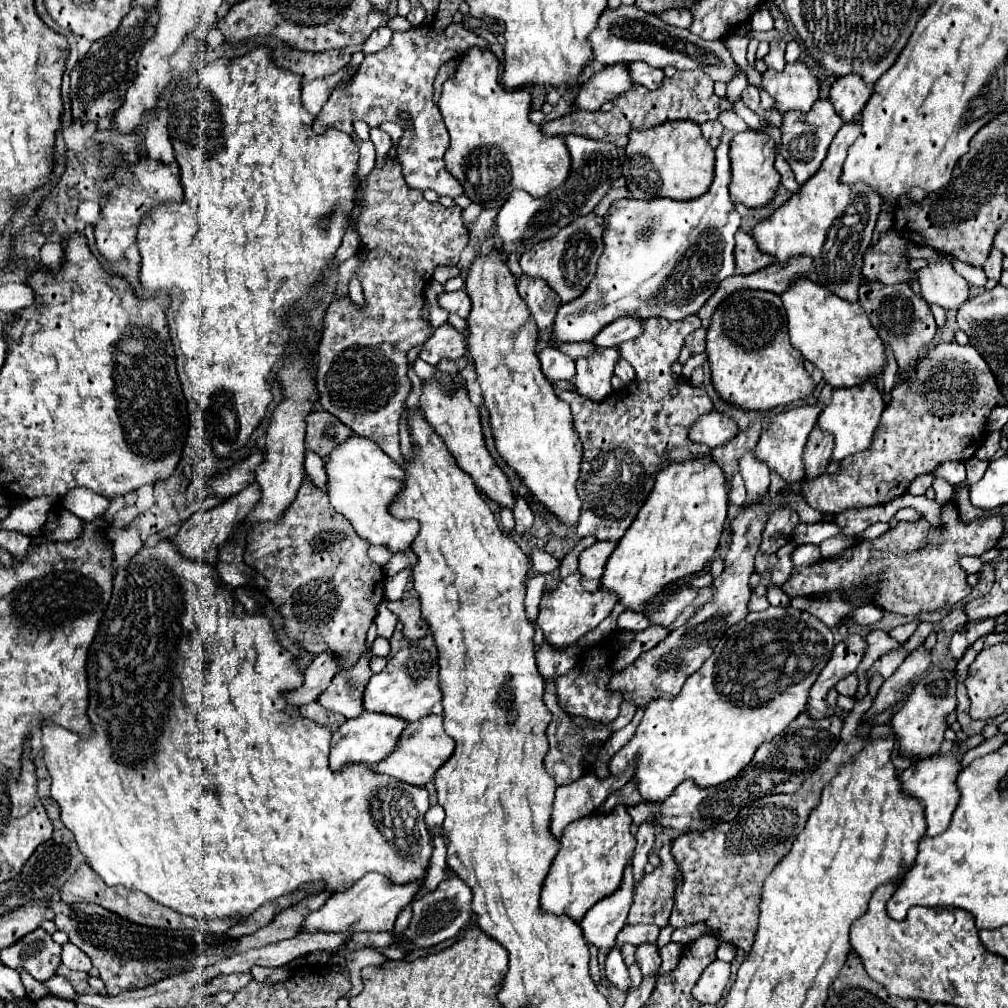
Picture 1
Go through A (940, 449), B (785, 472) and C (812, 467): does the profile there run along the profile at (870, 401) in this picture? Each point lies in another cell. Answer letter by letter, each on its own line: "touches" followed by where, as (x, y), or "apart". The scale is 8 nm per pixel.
A: touches (871, 440)
B: touches (817, 418)
C: touches (832, 438)

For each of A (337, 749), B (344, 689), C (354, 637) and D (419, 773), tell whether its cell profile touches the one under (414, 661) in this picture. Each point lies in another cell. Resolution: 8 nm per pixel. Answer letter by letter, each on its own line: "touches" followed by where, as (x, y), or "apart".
A: touches (387, 714)
B: touches (362, 692)
C: apart
D: touches (419, 719)

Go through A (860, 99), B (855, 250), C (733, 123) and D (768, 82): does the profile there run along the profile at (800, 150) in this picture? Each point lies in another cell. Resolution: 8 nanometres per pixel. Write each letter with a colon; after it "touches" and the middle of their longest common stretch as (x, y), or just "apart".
A: touches (835, 110)
B: touches (825, 156)
C: apart
D: touches (801, 111)

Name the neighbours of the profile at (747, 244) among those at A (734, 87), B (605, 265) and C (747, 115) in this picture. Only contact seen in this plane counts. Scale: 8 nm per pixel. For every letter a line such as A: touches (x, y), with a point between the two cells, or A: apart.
A: apart
B: touches (734, 249)
C: apart

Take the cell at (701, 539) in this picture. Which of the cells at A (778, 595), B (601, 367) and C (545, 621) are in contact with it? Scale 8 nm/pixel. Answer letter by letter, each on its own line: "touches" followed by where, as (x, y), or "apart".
A: apart
B: apart
C: touches (611, 591)

